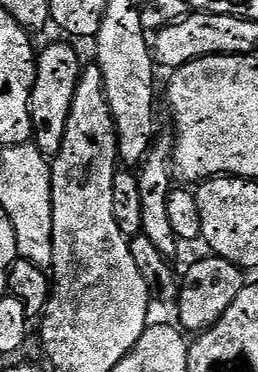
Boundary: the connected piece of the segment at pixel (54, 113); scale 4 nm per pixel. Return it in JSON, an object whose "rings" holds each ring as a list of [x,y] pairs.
{"rings":[[[67,41],[41,49],[37,57],[36,80],[32,86],[31,118],[33,141],[47,157],[55,157],[63,149],[66,124],[73,108],[74,92],[83,73],[82,61],[71,43]]]}

